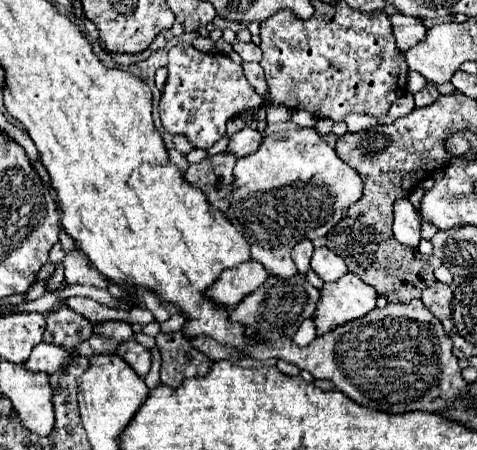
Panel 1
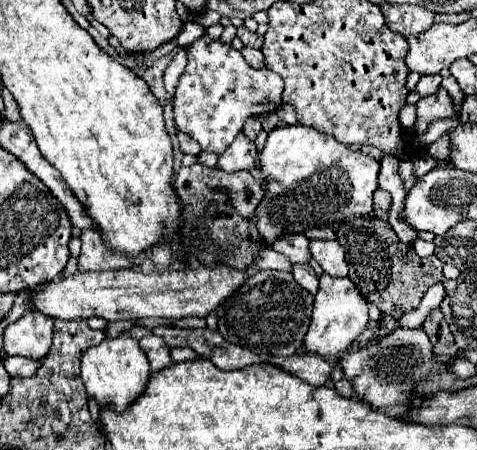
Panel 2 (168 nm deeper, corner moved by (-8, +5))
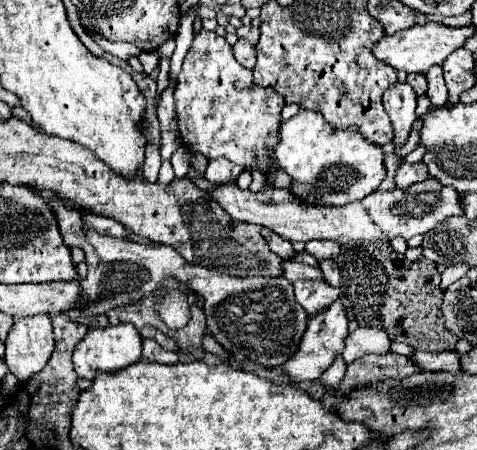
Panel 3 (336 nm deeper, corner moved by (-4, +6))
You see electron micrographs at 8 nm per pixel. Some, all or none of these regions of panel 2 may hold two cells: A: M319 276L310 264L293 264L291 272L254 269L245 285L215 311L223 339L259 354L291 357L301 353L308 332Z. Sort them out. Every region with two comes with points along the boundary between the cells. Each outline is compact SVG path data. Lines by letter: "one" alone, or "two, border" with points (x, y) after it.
A: two, border (291, 272), (290, 274), (301, 286), (314, 294)

